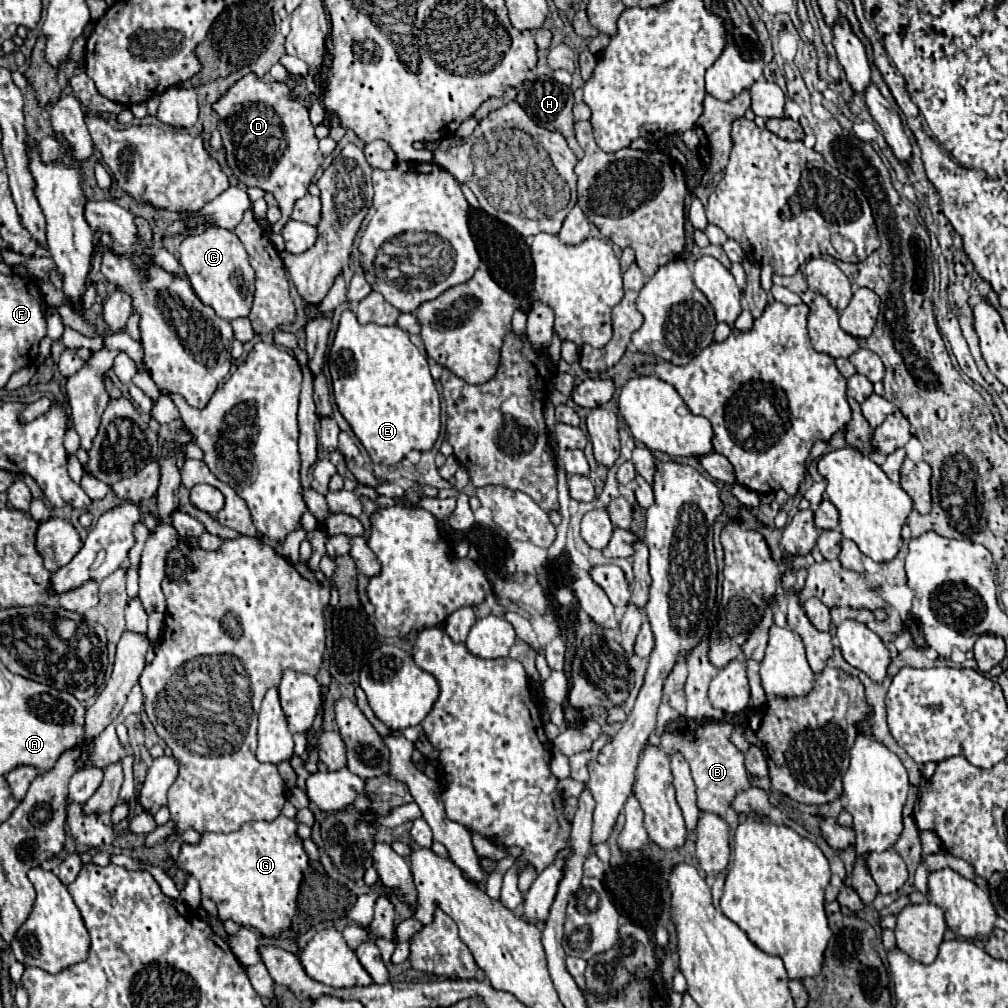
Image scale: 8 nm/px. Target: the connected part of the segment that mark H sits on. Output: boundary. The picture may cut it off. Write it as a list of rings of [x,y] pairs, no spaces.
[[[540,75],[536,81],[524,83],[524,87],[518,91],[516,101],[540,127],[562,133],[578,159],[584,155],[574,137],[574,97],[570,87],[560,85],[548,75]]]

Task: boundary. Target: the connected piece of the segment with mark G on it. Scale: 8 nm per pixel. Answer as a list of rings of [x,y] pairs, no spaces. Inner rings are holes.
[[[278,815],[274,821],[250,821],[234,833],[204,833],[198,845],[182,845],[178,867],[200,881],[202,897],[208,897],[218,907],[218,919],[232,919],[238,925],[252,925],[264,937],[272,937],[278,931],[286,931],[296,913],[296,895],[302,881],[302,871],[308,867],[308,853],[302,839],[296,833],[298,823],[286,815]]]

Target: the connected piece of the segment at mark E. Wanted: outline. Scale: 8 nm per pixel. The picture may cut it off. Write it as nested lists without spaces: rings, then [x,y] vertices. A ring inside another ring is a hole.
[[[344,311],[340,317],[340,327],[336,331],[328,369],[332,375],[334,399],[338,403],[340,413],[350,423],[356,437],[366,447],[370,459],[374,463],[396,465],[402,461],[412,449],[428,451],[438,439],[441,429],[440,395],[436,391],[436,383],[430,375],[430,365],[424,353],[410,341],[410,335],[400,327],[380,327],[374,323],[360,325],[352,311]]]

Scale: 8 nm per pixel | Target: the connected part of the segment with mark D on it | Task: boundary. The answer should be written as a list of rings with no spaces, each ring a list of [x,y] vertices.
[[[254,73],[234,83],[228,93],[214,103],[214,109],[220,115],[218,129],[234,177],[240,185],[260,187],[276,197],[282,217],[274,225],[268,225],[268,229],[282,233],[284,225],[292,219],[294,203],[308,193],[308,185],[324,161],[308,119],[308,109],[290,97],[290,83],[266,83]]]

